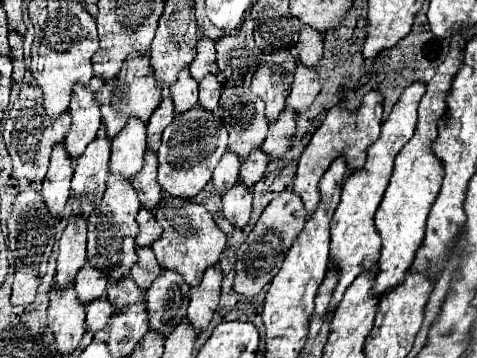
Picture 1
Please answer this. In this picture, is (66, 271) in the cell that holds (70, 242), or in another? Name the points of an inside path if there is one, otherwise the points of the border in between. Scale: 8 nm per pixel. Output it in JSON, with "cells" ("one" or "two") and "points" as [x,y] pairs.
{"cells":"one","points":[[66,257]]}

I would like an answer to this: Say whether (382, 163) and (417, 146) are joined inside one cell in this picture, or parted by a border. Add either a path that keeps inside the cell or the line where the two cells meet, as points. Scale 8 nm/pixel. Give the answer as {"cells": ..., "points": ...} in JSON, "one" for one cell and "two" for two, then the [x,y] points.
{"cells":"two","points":[[374,217],[387,191],[394,170],[395,158],[397,154],[401,153],[405,144],[411,140],[415,133],[419,104],[425,93]]}

